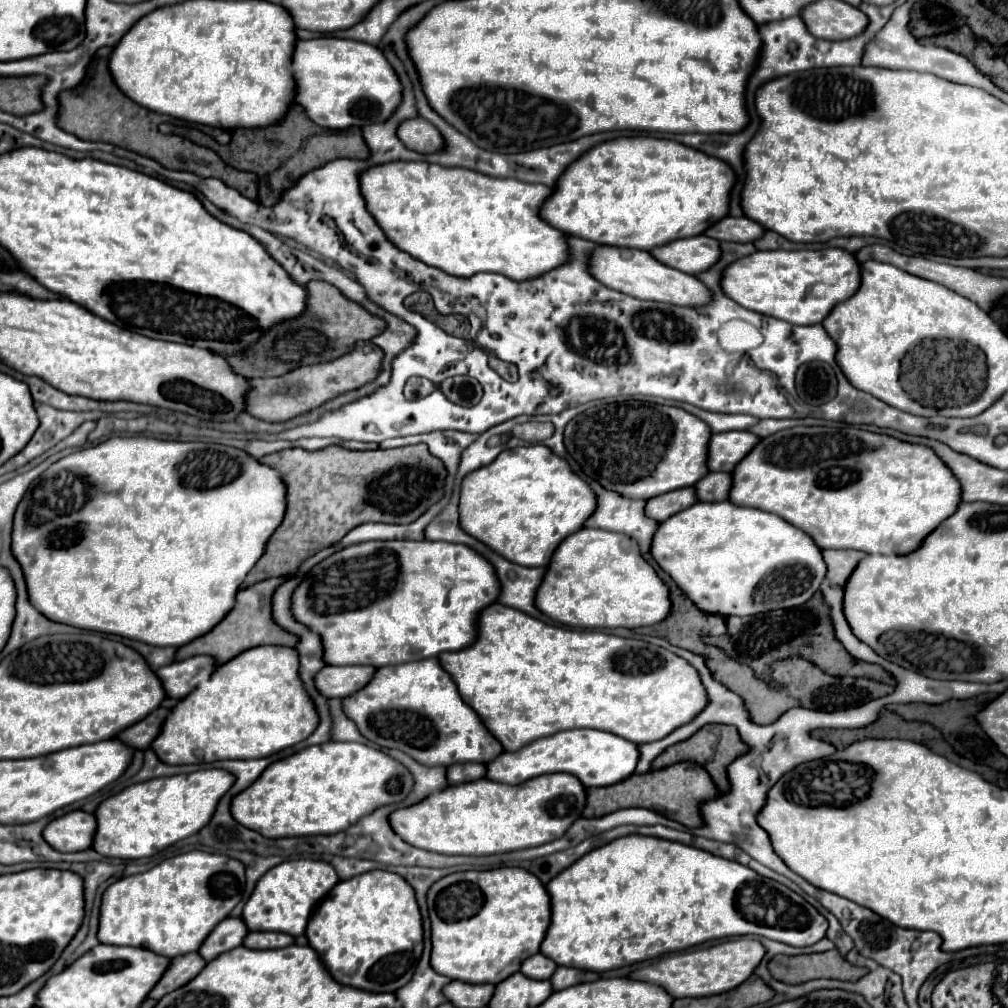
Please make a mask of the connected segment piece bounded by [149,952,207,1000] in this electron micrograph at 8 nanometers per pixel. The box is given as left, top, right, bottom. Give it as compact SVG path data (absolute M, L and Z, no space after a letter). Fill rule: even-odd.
M189 952L189 954L183 954L183 956L173 958L171 964L169 964L169 968L161 976L161 980L149 992L149 998L159 1000L159 998L163 998L163 994L181 988L185 982L189 982L191 978L195 978L197 972L201 972L201 968L205 964L207 962L197 952Z

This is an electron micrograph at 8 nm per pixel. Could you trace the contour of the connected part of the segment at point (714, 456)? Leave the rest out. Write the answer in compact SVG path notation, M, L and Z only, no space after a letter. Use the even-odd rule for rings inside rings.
M747 430L713 434L709 442L709 470L733 472L735 466L745 458L745 454L749 454L759 442L761 438Z

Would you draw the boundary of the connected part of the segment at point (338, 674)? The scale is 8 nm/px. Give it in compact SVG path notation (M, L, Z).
M325 666L317 674L317 688L329 698L347 698L365 688L375 672L375 666Z

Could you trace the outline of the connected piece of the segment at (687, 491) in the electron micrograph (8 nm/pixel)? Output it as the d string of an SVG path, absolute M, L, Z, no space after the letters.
M681 488L681 490L673 490L673 492L647 500L647 514L653 516L653 520L663 522L663 520L671 518L673 514L677 514L685 508L691 508L697 502L699 500L695 494L695 488Z

